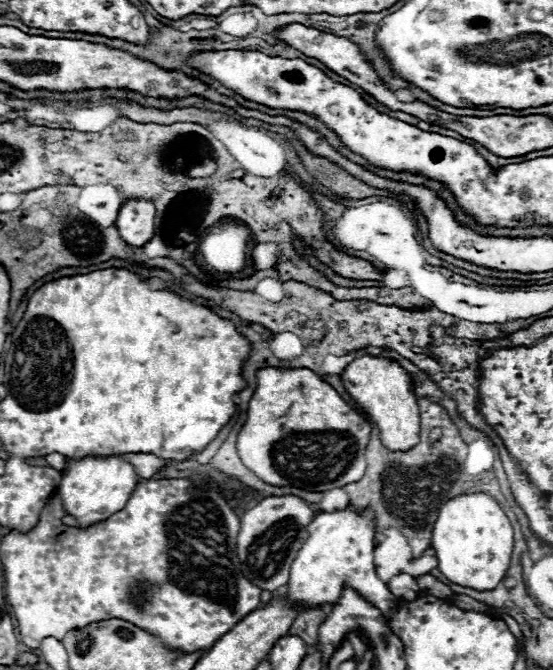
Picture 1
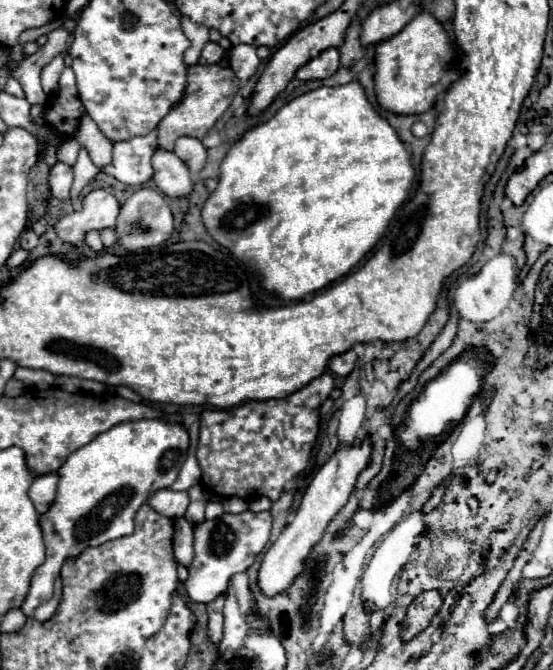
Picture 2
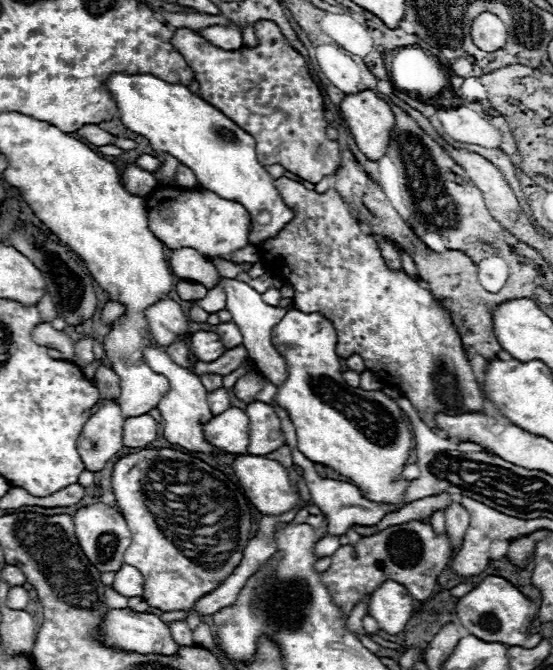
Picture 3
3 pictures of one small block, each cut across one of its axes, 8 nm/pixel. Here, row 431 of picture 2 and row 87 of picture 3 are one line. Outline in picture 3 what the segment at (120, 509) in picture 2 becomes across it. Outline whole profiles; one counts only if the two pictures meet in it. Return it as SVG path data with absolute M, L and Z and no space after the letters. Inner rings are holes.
M112 74L106 86L116 98L120 120L126 128L148 138L156 152L166 152L178 158L196 174L200 186L222 198L236 198L236 202L250 212L250 244L260 246L264 240L274 238L294 218L294 210L284 204L274 186L274 178L256 160L254 138L220 114L220 110L192 94L186 86L168 84L152 74ZM262 216L268 216L268 222L260 222Z

